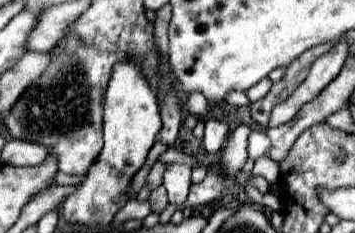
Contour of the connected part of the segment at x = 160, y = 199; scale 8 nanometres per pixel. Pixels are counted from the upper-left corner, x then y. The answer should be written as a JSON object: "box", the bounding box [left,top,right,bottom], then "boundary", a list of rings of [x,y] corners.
{"box":[150,187,168,213],"boundary":[[[158,187],[158,189],[154,189],[152,193],[150,193],[150,205],[152,205],[152,213],[162,213],[164,211],[164,207],[168,205],[168,197],[166,197],[166,189],[164,187]]]}

